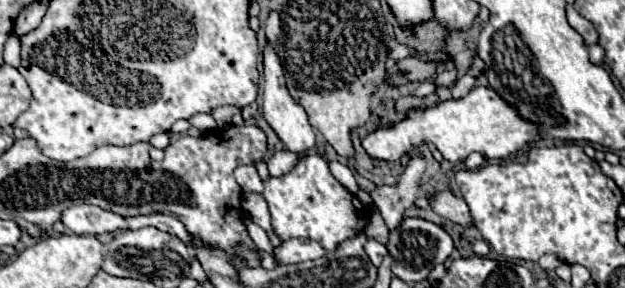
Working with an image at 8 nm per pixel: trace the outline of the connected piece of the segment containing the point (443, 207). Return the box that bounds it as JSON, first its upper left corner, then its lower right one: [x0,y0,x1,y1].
[433,191,473,227]

